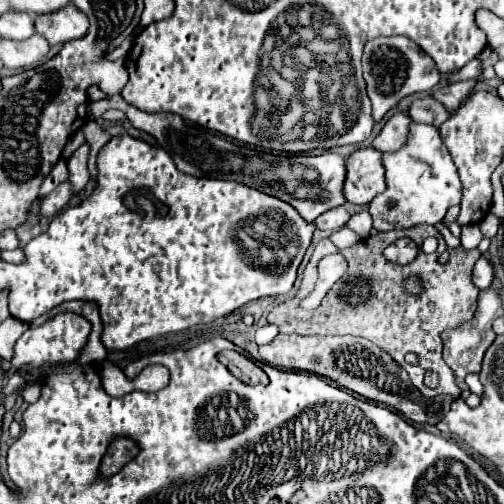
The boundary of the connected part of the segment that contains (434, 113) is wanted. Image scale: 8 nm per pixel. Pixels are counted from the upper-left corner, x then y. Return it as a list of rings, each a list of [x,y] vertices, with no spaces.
[[[422,97],[422,99],[416,99],[408,111],[408,115],[412,117],[412,121],[416,123],[428,123],[428,125],[434,125],[434,127],[440,127],[450,115],[452,111],[446,109],[444,105],[440,105],[434,97]]]

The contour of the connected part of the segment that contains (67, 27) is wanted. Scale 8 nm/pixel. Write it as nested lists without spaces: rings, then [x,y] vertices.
[[[66,5],[58,11],[36,15],[34,19],[36,31],[46,37],[50,45],[66,43],[72,39],[80,39],[88,31],[88,19],[74,5]]]

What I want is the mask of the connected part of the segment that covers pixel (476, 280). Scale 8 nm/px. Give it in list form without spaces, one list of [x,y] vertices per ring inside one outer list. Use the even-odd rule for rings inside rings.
[[[480,257],[476,261],[476,265],[474,265],[474,271],[472,271],[472,283],[478,289],[488,289],[490,283],[492,283],[492,279],[494,279],[494,273],[492,273],[490,263],[484,257]]]

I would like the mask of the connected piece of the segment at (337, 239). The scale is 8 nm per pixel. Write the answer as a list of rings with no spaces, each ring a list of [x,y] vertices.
[[[344,227],[344,229],[340,229],[340,231],[330,233],[330,241],[332,241],[338,249],[346,249],[346,247],[358,243],[360,237],[358,237],[354,231],[350,231],[348,227]]]

